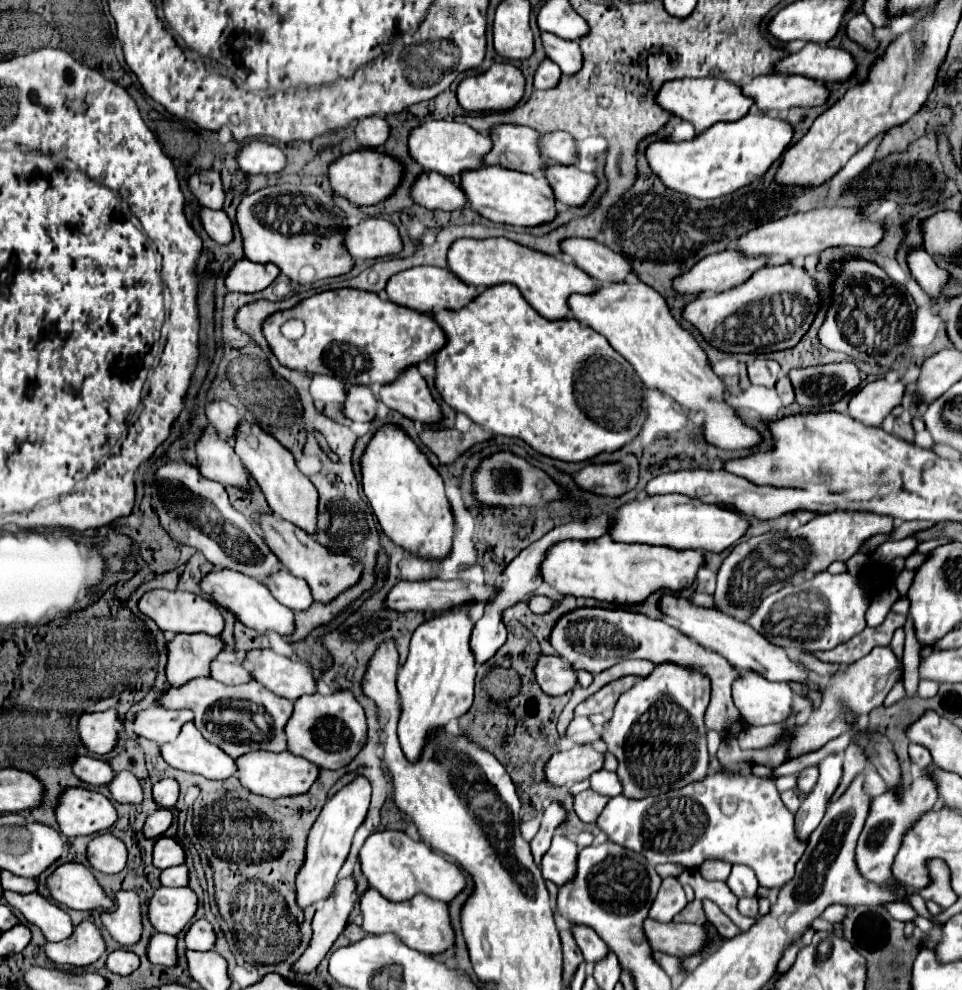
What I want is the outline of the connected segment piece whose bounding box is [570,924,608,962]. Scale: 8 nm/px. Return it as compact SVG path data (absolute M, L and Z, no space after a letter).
M570 924L570 930L572 930L572 936L574 936L578 948L582 950L586 962L596 962L596 960L600 960L600 956L604 956L604 952L608 952L608 946L604 944L604 940L590 926Z

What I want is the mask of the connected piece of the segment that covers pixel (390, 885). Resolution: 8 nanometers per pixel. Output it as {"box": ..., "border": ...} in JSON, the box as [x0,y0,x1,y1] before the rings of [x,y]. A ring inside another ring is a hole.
{"box":[360,830,466,902],"border":[[[386,830],[370,834],[360,848],[360,862],[370,886],[392,902],[410,900],[420,892],[434,900],[452,902],[466,888],[466,876],[456,864],[448,862],[442,854],[434,854],[424,842],[414,842],[404,832]]]}

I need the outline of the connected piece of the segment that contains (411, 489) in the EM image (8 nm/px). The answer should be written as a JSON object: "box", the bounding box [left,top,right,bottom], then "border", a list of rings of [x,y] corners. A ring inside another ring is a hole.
{"box":[362,424,454,560],"border":[[[386,424],[382,426],[374,438],[370,440],[364,456],[362,456],[362,486],[364,486],[364,494],[368,498],[368,502],[374,508],[374,514],[384,530],[386,536],[390,536],[390,540],[394,544],[400,544],[404,550],[410,550],[418,556],[424,558],[436,558],[442,560],[448,556],[448,552],[452,550],[452,534],[454,534],[454,516],[452,516],[452,508],[448,504],[448,498],[444,494],[444,482],[440,478],[440,474],[430,466],[428,458],[418,450],[418,446],[404,434],[402,428],[394,426],[394,424]]]}

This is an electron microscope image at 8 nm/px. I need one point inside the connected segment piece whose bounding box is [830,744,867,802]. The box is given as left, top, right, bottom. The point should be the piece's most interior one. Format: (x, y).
(854, 763)

